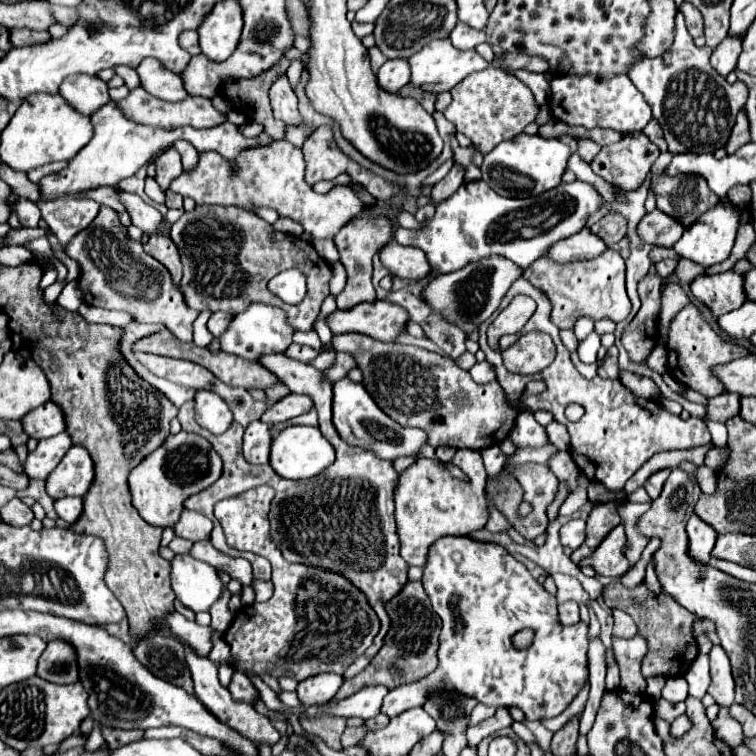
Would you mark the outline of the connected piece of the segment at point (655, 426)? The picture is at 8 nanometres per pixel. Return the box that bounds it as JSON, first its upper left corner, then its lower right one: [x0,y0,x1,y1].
[478,279,710,491]

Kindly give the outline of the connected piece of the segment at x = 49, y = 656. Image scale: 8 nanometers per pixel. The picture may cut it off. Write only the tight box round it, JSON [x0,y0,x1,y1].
[38,639,78,685]

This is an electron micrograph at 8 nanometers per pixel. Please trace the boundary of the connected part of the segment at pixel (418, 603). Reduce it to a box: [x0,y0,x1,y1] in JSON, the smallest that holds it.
[336,581,442,699]

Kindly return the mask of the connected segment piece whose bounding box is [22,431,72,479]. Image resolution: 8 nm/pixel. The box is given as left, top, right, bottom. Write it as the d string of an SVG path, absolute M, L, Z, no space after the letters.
M66 431L38 441L38 447L32 453L28 453L22 465L24 475L28 479L46 479L56 469L56 463L60 463L60 459L66 455L70 447L72 447L72 439Z

